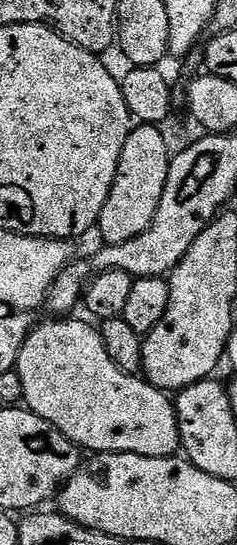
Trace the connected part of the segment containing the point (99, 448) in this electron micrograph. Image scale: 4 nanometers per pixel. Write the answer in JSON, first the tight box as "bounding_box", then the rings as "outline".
{"bounding_box":[16,317,180,459],"outline":[[[54,317],[51,323],[42,323],[39,327],[37,324],[24,341],[16,370],[22,382],[25,406],[60,429],[60,433],[64,433],[64,437],[71,439],[78,448],[90,453],[119,451],[161,459],[177,456],[180,451],[180,433],[178,413],[171,396],[156,389],[145,378],[121,371],[116,361],[110,359],[99,328],[89,327],[74,318]]]}

